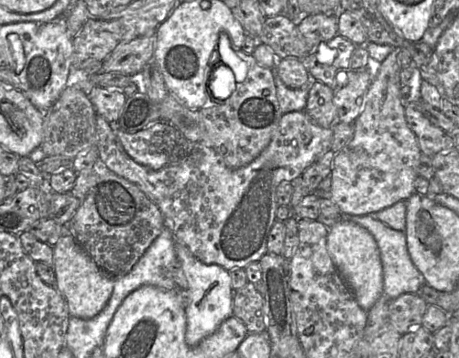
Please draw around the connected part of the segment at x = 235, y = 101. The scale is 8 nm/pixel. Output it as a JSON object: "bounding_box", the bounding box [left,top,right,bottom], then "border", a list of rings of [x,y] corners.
{"bounding_box":[199,32,283,169],"border":[[[225,32],[219,36],[211,64],[214,69],[220,64],[229,67],[234,73],[236,87],[226,100],[208,103],[199,109],[204,124],[202,142],[220,155],[228,168],[238,169],[251,163],[266,148],[283,115],[277,99],[274,71],[259,65],[252,54],[242,51],[242,47],[235,47]]]}

